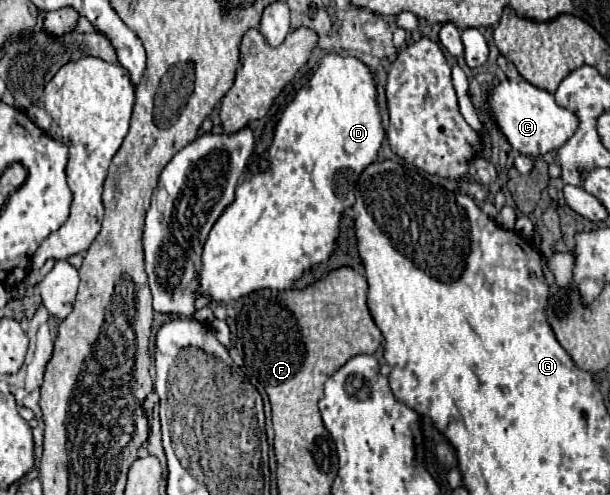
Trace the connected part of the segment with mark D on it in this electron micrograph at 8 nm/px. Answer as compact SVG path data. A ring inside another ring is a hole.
M328 53L310 83L302 87L284 109L268 149L270 167L236 187L236 201L214 223L202 253L200 295L212 295L216 303L234 301L258 289L292 289L316 265L326 263L338 241L344 209L354 207L354 187L362 171L376 161L384 139L382 115L376 103L372 71L356 57Z

